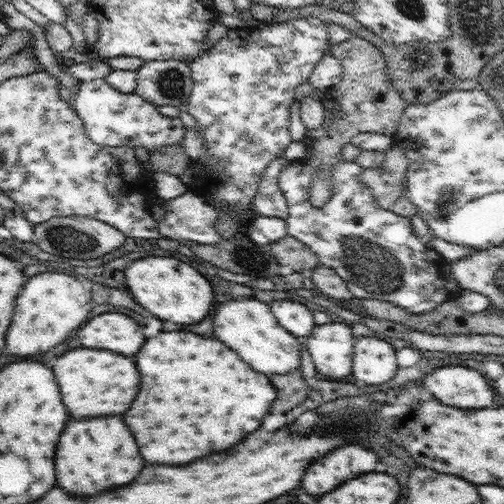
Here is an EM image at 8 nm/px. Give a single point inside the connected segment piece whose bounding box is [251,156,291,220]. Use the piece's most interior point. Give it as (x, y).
(270, 201)

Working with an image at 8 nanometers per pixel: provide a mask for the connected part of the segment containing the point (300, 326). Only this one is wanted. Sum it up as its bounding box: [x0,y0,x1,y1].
[270,299,314,338]

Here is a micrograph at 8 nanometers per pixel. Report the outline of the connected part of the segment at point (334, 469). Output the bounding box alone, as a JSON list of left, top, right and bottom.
[302,444,378,496]

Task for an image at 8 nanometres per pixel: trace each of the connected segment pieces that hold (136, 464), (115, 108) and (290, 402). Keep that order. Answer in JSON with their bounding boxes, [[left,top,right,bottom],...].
[[56,416,144,496],[73,78,185,153],[270,367,310,414]]

